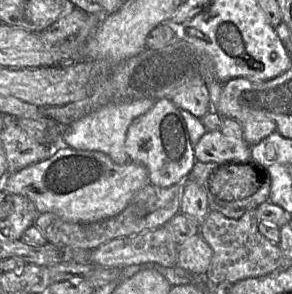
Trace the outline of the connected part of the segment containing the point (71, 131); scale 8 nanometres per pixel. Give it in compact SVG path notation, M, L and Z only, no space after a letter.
M149 98L107 103L69 126L63 127L61 145L76 150L103 152L115 163L125 164L129 162L125 152L125 139L128 127L136 117L145 114L154 103L155 100Z

